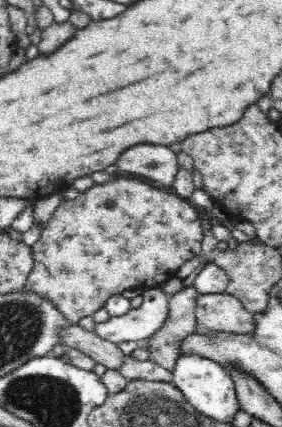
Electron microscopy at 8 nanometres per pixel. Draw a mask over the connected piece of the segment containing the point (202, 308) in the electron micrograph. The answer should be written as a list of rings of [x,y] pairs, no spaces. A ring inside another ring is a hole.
[[[228,293],[197,295],[196,331],[253,334],[255,319],[238,298]]]

